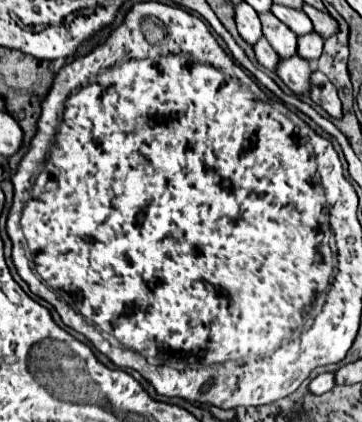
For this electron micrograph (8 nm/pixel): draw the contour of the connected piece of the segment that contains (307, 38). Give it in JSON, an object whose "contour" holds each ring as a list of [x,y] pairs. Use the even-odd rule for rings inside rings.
{"contour":[[[315,31],[309,35],[301,35],[297,39],[297,47],[297,53],[307,61],[315,61],[323,55],[323,39]]]}

